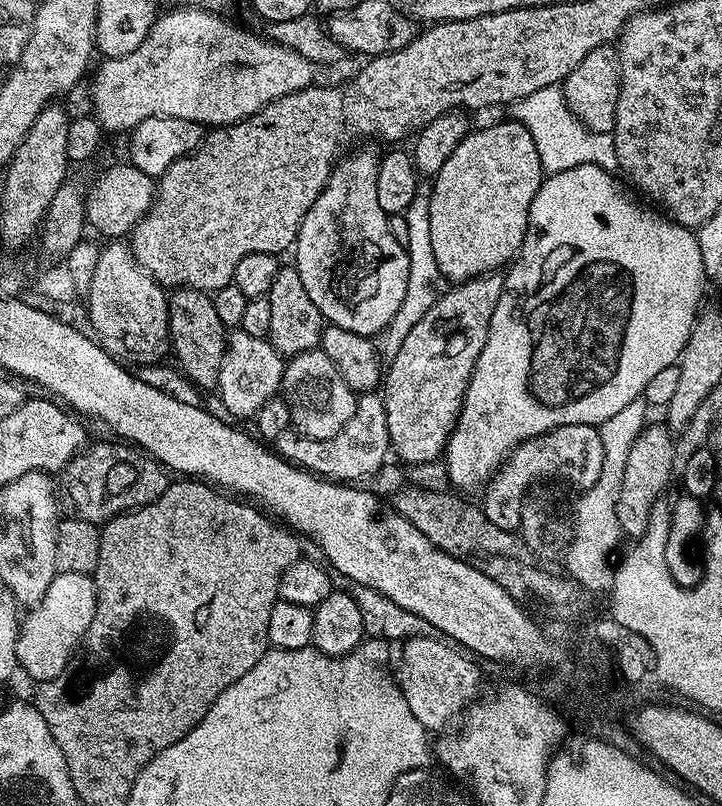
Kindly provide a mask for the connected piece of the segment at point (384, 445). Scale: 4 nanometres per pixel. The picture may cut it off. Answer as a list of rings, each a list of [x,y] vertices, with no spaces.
[[[379,391],[363,393],[356,401],[354,418],[346,422],[346,426],[334,438],[311,440],[301,436],[292,428],[282,430],[274,442],[278,455],[323,479],[333,482],[360,482],[363,476],[372,476],[384,464],[384,459],[390,456],[388,443],[388,427],[386,426],[386,406],[383,395]]]

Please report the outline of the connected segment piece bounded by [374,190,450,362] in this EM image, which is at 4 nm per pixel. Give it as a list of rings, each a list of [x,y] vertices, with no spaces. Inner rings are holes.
[[[417,191],[414,202],[410,202],[408,211],[403,213],[410,230],[410,242],[406,245],[410,258],[410,278],[406,282],[406,298],[402,298],[402,306],[398,306],[398,314],[390,318],[390,322],[381,332],[377,332],[374,339],[376,349],[381,361],[391,362],[394,354],[402,347],[402,341],[410,330],[414,330],[415,324],[430,311],[430,306],[438,302],[447,294],[450,281],[438,270],[438,262],[434,258],[434,250],[430,243],[430,206],[428,205],[428,192]]]

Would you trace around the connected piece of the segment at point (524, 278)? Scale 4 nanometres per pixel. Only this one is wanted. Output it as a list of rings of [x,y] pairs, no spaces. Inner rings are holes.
[[[579,164],[570,170],[551,173],[540,185],[538,194],[534,194],[534,202],[528,215],[528,232],[524,235],[518,258],[511,261],[507,269],[508,277],[503,277],[498,306],[494,306],[494,314],[490,318],[486,346],[482,346],[482,354],[478,354],[478,362],[464,395],[460,417],[456,419],[456,429],[448,438],[446,457],[448,456],[450,475],[465,476],[468,480],[474,479],[476,475],[487,477],[504,463],[509,453],[523,440],[540,436],[568,423],[595,426],[604,424],[614,418],[614,414],[618,414],[622,406],[630,406],[630,402],[641,399],[646,385],[660,371],[666,370],[666,366],[676,364],[683,354],[683,348],[702,308],[700,299],[704,296],[704,280],[706,281],[697,233],[693,229],[683,228],[667,215],[659,211],[651,212],[638,201],[631,200],[627,190],[612,175],[609,169],[601,168],[599,164]]]

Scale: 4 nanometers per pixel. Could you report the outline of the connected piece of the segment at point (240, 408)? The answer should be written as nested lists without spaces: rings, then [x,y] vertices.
[[[233,331],[226,340],[218,385],[220,400],[229,412],[227,415],[255,417],[256,412],[262,410],[264,403],[281,391],[285,367],[285,357],[277,352],[267,338],[254,338],[254,334]]]

